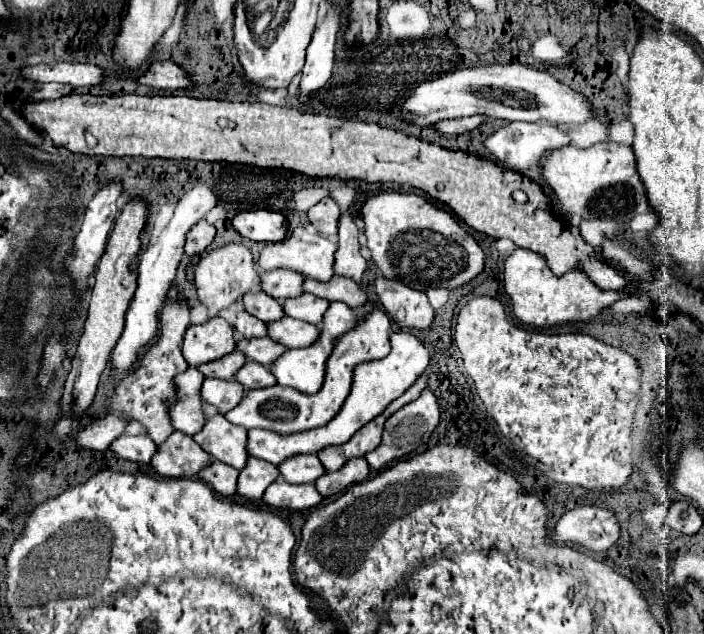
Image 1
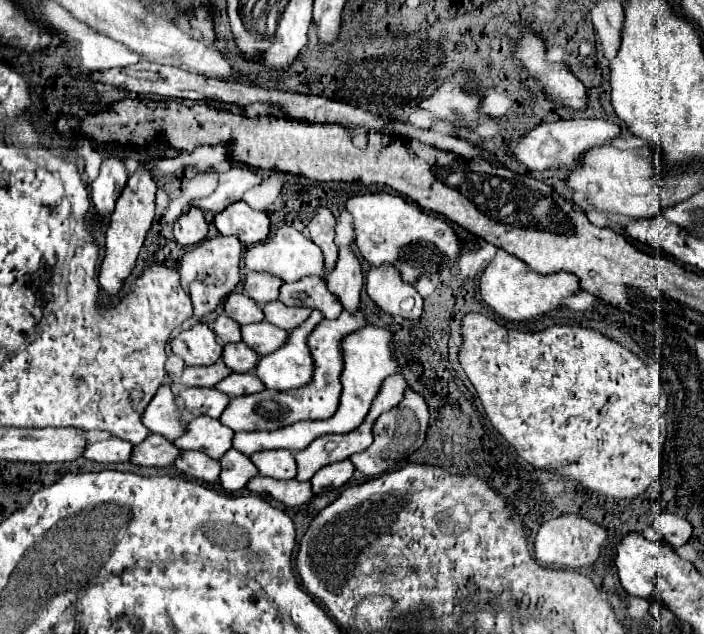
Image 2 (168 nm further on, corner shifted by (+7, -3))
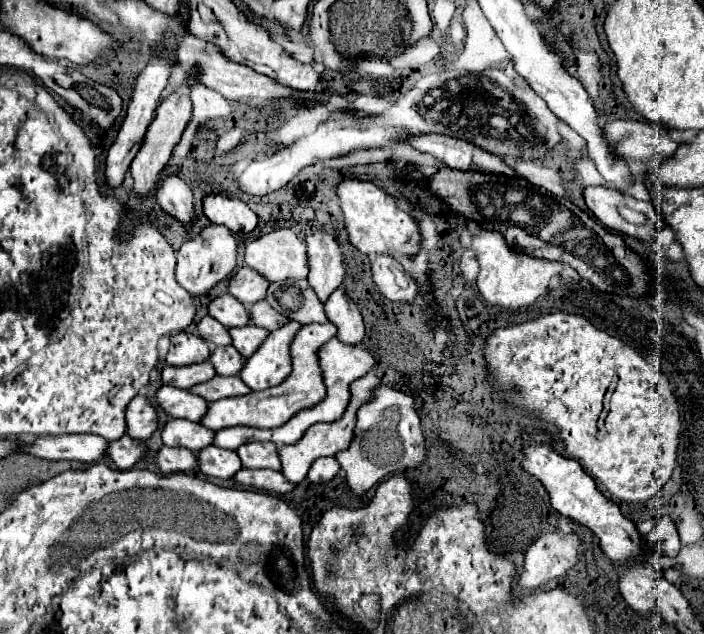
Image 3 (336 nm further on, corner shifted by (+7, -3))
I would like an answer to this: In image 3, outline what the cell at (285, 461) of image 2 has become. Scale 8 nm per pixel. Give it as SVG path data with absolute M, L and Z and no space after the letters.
M246 443L236 451L242 465L248 469L276 469L280 471L278 447L274 443Z

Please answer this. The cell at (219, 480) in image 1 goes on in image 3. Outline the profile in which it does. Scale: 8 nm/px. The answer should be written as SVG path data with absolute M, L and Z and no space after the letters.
M162 447L156 455L158 467L162 473L182 473L182 471L196 471L200 467L200 459L196 453L186 447Z

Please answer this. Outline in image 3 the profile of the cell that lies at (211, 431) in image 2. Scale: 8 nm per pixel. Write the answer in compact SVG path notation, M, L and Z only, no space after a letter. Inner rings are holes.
M174 419L168 421L162 429L162 441L168 447L190 447L192 451L200 451L212 445L216 431L208 431L202 423L192 423L188 419ZM186 443L200 443L200 445L186 445Z

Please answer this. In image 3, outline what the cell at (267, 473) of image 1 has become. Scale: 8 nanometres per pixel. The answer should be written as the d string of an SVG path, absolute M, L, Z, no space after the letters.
M210 445L198 453L200 459L200 473L218 477L218 479L232 479L236 471L242 469L240 457L236 451L228 451L216 445Z

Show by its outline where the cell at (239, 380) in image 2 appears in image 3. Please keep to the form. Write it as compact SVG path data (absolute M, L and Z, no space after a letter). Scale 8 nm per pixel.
M216 375L214 379L210 379L206 383L192 387L190 391L208 401L218 401L224 397L238 397L238 395L252 393L250 387L244 387L244 383L240 383L240 377L220 377L220 375Z

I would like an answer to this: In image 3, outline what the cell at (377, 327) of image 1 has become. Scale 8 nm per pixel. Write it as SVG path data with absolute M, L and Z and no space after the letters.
M310 323L304 325L294 341L292 341L292 373L286 381L282 381L276 387L256 391L252 395L244 397L228 397L222 401L214 401L208 405L208 413L202 419L202 425L210 429L226 429L226 427L236 427L236 425L246 425L246 427L258 427L258 429L274 429L290 421L298 411L314 407L316 403L324 401L326 387L324 387L324 375L320 371L320 363L316 357L316 349L320 349L326 341L330 341L336 335L336 327L332 323Z

